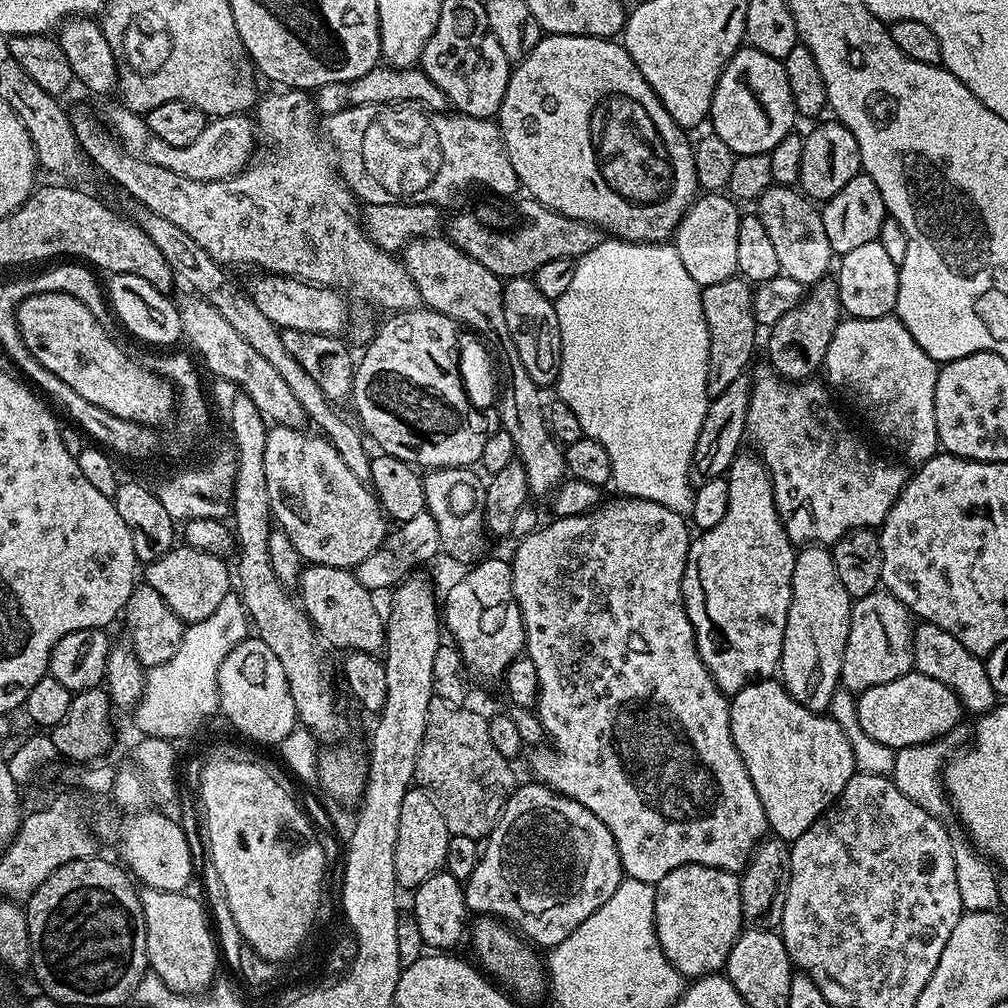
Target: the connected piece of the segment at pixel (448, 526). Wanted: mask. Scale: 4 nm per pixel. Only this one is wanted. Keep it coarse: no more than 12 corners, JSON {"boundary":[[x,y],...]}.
{"boundary":[[472,468],[422,476],[443,555],[485,555],[485,485]]}

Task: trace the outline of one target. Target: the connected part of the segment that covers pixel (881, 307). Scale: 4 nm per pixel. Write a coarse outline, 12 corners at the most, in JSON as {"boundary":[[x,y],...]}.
{"boundary":[[879,239],[834,276],[851,319],[896,311],[900,270]]}

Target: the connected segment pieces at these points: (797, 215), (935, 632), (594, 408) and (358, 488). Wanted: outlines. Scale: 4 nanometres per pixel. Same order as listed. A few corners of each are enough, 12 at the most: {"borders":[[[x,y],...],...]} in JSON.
{"borders":[[[773,184],[754,212],[783,275],[811,286],[833,271],[823,211]],[[921,623],[915,671],[950,686],[967,711],[998,697],[983,659],[954,634]],[[675,243],[555,300],[555,395],[634,500],[692,511],[710,334]],[[272,426],[266,488],[301,561],[355,569],[386,517],[324,434]]]}

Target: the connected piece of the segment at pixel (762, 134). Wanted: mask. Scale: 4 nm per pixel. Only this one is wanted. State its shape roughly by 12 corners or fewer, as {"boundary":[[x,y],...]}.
{"boundary":[[742,46],[712,95],[711,131],[737,156],[797,127],[781,61]]}

